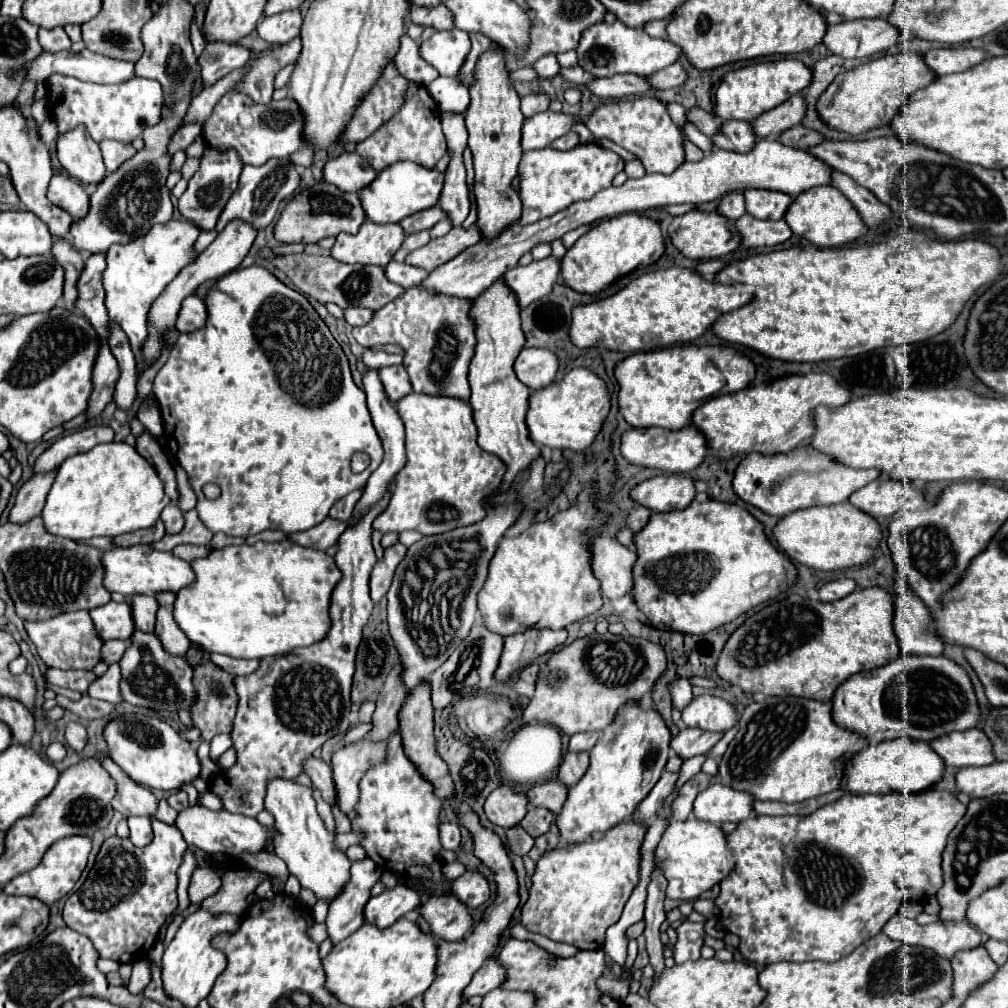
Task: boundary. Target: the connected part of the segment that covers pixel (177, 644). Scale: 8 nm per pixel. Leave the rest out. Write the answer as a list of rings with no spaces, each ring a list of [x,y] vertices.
[[[157,594],[159,600],[159,614],[157,614],[157,626],[155,626],[155,636],[161,640],[163,650],[171,656],[185,658],[187,650],[191,648],[191,640],[183,634],[183,630],[177,626],[173,620],[173,602],[175,594]]]

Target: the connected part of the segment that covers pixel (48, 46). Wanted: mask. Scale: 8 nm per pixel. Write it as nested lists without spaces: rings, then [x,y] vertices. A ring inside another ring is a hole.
[[[51,28],[39,30],[39,44],[45,52],[61,52],[61,50],[69,50],[71,48],[71,40],[67,38],[63,28]]]

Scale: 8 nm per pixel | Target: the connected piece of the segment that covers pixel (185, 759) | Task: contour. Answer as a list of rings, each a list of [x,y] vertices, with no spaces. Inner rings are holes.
[[[125,714],[105,726],[105,740],[111,752],[111,758],[129,774],[137,784],[155,788],[155,790],[179,790],[183,784],[193,784],[201,776],[201,760],[195,748],[175,732],[167,722],[143,716],[143,714]]]

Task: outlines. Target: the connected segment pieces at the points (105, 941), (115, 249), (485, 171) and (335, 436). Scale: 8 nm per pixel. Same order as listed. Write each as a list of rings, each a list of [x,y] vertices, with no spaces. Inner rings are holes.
[[[153,820],[155,838],[149,846],[141,850],[127,852],[129,858],[121,858],[121,850],[99,850],[97,860],[87,876],[87,880],[81,886],[81,892],[75,892],[67,898],[63,906],[63,918],[69,928],[87,934],[93,942],[93,946],[99,950],[103,958],[127,964],[127,962],[139,962],[141,956],[147,956],[153,944],[157,942],[159,928],[165,924],[167,916],[177,908],[177,868],[183,862],[183,856],[187,852],[187,844],[183,842],[183,836],[177,828],[161,824]]]
[[[171,220],[165,224],[155,224],[145,236],[135,238],[129,244],[111,246],[111,250],[107,252],[107,270],[103,274],[105,306],[111,322],[115,322],[131,342],[133,354],[137,358],[139,376],[147,368],[143,358],[143,342],[147,342],[149,338],[147,316],[151,310],[151,302],[155,302],[155,298],[159,298],[167,284],[175,280],[175,274],[195,262],[195,258],[199,256],[195,252],[195,240],[199,232],[199,226],[187,220]]]
[[[497,42],[495,48],[483,52],[475,66],[475,78],[469,88],[471,104],[465,112],[465,122],[469,130],[469,148],[473,152],[475,164],[475,188],[471,190],[477,198],[477,226],[485,238],[495,238],[513,220],[521,218],[521,198],[511,190],[511,180],[517,174],[517,166],[523,156],[521,148],[521,126],[523,112],[519,108],[519,94],[515,92],[511,70],[507,70],[505,52]]]
[[[247,266],[247,268],[237,268],[231,274],[223,276],[217,286],[207,294],[207,312],[209,320],[207,326],[189,334],[181,334],[173,350],[169,352],[169,360],[165,366],[159,370],[153,388],[157,386],[157,402],[161,408],[163,416],[163,426],[165,426],[165,440],[171,450],[171,454],[177,458],[181,468],[187,472],[189,482],[193,492],[197,494],[197,510],[201,510],[201,522],[211,530],[211,532],[223,532],[227,536],[253,536],[261,530],[283,530],[283,532],[301,532],[317,526],[329,516],[331,506],[347,496],[349,492],[365,486],[367,478],[371,472],[379,466],[383,460],[383,448],[381,440],[373,428],[367,402],[365,402],[365,392],[353,382],[349,362],[345,352],[341,350],[339,342],[333,338],[329,332],[327,324],[321,320],[321,316],[315,312],[315,308],[307,302],[307,298],[291,288],[287,288],[283,282],[279,282],[269,270],[263,266]],[[355,452],[365,452],[371,458],[371,464],[367,466],[365,472],[353,474],[351,472],[351,458]],[[207,482],[215,482],[221,488],[221,496],[217,500],[207,500],[201,492],[201,486]]]

